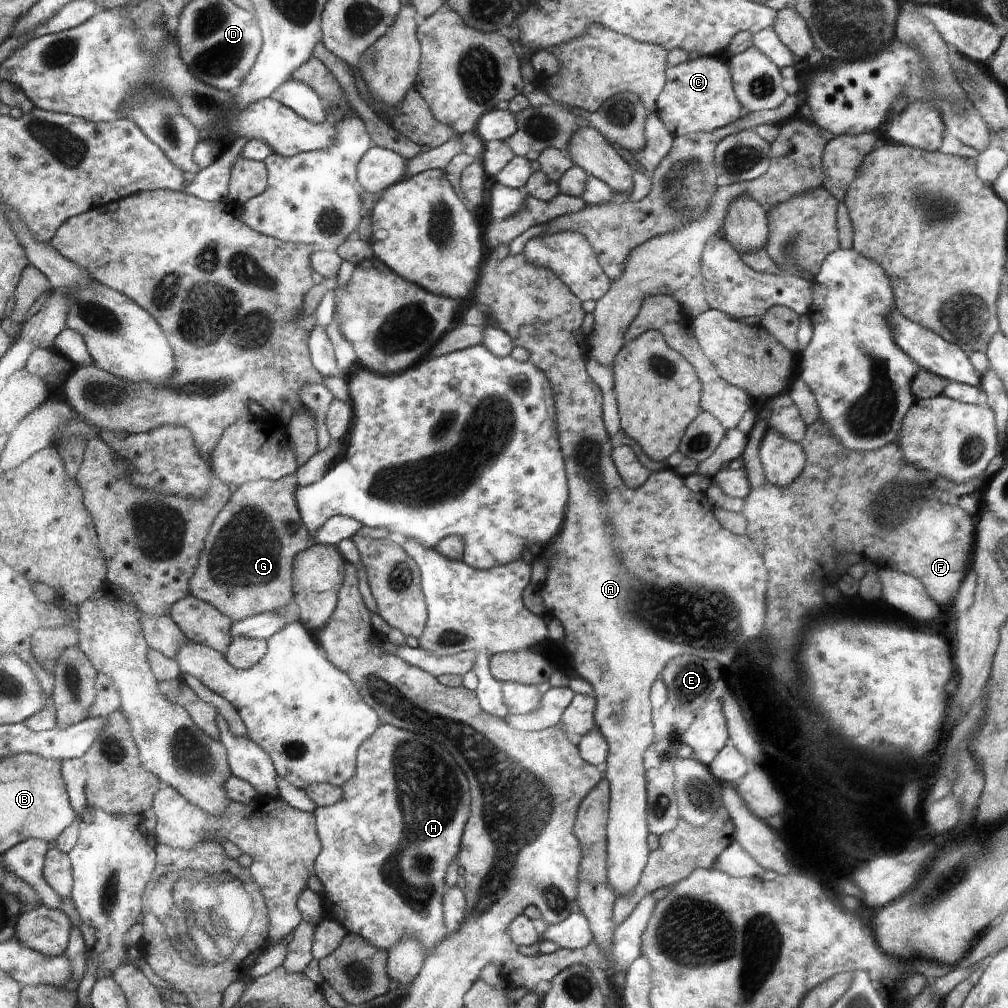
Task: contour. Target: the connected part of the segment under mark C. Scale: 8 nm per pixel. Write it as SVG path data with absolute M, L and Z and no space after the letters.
M699 55L674 66L668 65L665 76L665 88L658 95L654 112L675 137L693 132L716 131L744 114L743 106L732 90L728 66L716 58Z

